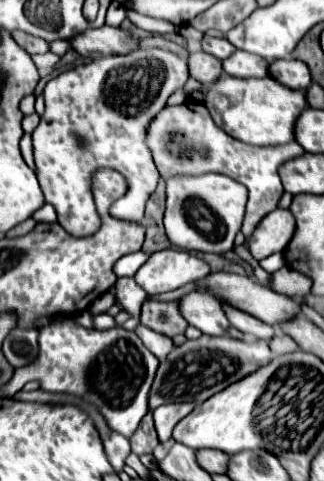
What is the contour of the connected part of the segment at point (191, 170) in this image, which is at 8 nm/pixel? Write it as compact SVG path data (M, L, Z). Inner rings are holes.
M198 101L184 103L180 115L172 115L172 107L166 107L156 115L156 119L150 123L148 131L148 147L152 149L154 163L160 171L160 175L166 179L170 175L202 175L202 173L222 173L232 177L234 181L246 185L250 199L246 205L244 225L242 231L248 237L256 227L256 223L270 211L276 209L278 199L282 197L282 181L278 175L278 167L290 159L296 159L304 155L306 151L298 143L288 143L280 147L252 147L244 145L242 141L226 135L220 127L216 127L214 119L210 117L208 109ZM204 145L208 149L208 157L194 155L194 149Z

